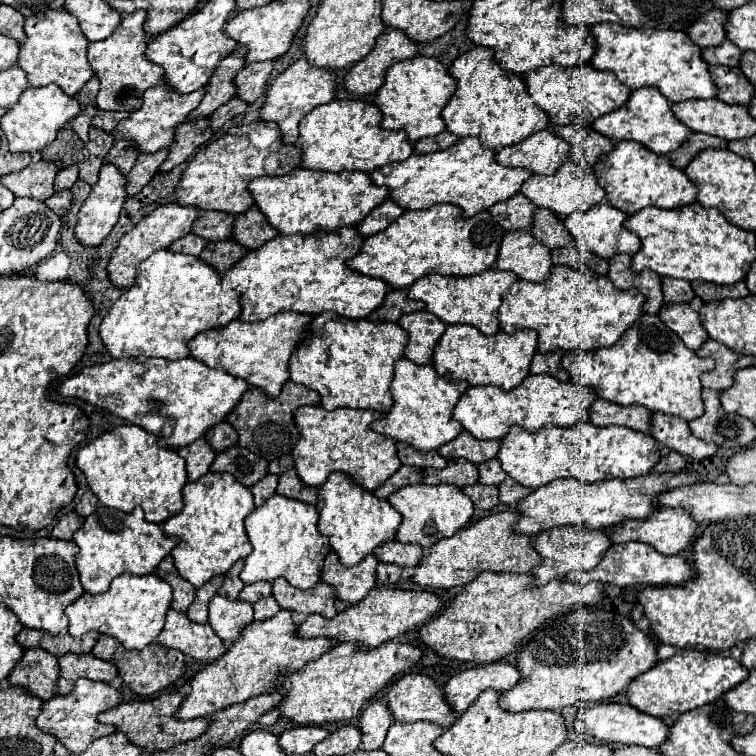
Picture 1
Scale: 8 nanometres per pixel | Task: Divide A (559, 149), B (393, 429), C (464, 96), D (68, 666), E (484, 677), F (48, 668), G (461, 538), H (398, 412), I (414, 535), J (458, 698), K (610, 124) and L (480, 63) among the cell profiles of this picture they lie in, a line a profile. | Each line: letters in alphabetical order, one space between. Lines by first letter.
A
B H
C L
D
E J
F
G
I
K

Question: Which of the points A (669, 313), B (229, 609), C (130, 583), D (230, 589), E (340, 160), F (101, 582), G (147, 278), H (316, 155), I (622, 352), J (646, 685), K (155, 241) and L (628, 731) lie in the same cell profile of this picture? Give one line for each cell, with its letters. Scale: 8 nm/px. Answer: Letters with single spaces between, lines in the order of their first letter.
A
B
C
D
E H
F
G
I
J
K
L

